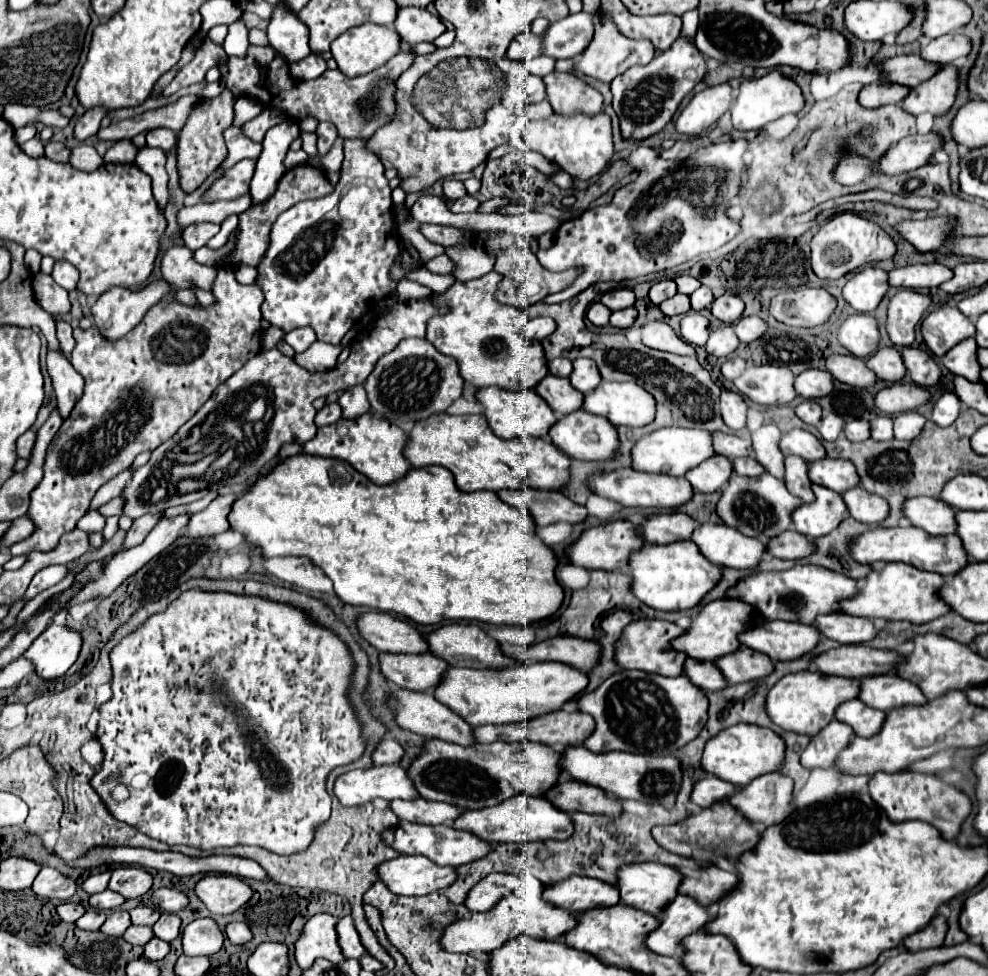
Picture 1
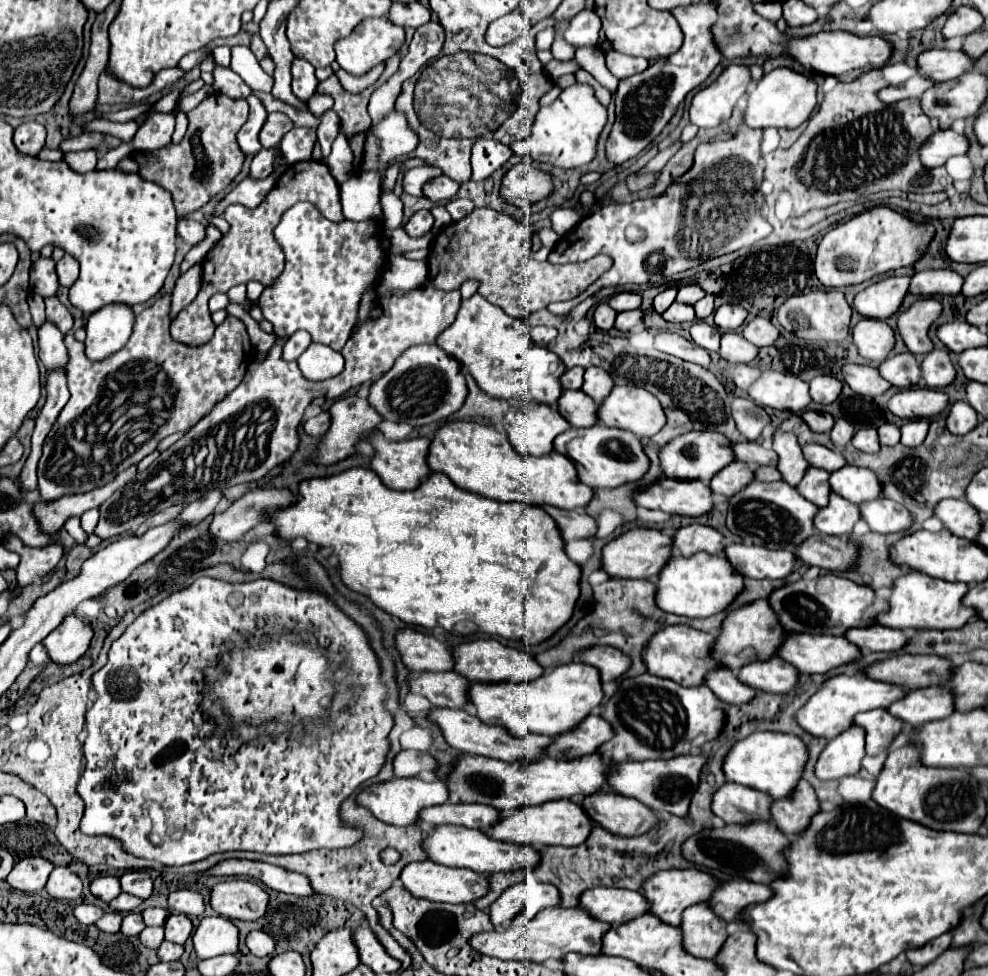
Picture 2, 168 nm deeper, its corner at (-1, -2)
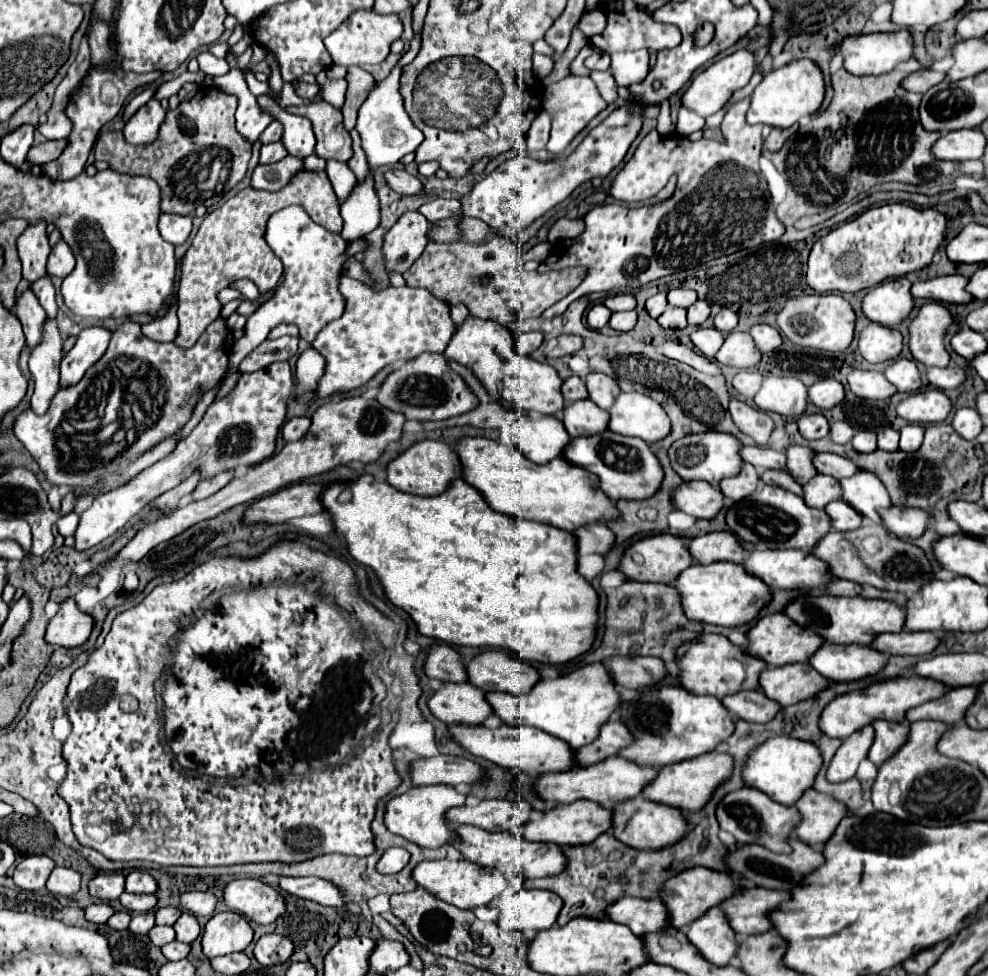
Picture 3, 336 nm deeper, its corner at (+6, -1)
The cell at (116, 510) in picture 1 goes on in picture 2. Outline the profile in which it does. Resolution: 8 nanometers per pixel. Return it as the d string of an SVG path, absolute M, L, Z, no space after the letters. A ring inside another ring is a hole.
M98 508L88 510L80 520L82 520L82 528L84 528L88 534L92 534L94 528L96 528L96 524L98 524L98 520L100 520L100 510L98 510Z

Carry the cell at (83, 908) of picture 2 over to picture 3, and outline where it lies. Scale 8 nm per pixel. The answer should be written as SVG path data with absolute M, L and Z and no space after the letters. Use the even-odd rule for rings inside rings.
M95 903L95 905L89 905L87 911L85 911L85 919L87 921L93 921L97 925L103 925L111 915L113 915L113 907L107 905L107 903Z

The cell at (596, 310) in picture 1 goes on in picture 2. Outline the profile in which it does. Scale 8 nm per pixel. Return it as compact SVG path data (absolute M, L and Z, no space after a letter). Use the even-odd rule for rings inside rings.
M600 302L594 310L594 324L600 330L610 330L614 326L614 320L616 320L616 312L606 302Z

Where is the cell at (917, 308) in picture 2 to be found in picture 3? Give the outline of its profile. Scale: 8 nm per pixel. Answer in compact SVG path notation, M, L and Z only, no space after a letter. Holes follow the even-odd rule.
M929 301L911 321L909 347L913 357L925 367L947 367L951 357L945 349L945 333L951 325L951 313L941 303Z

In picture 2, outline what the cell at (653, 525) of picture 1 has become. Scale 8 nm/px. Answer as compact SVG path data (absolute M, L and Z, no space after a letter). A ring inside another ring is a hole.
M688 524L680 526L672 538L676 552L682 556L692 556L694 552L710 552L720 554L724 550L724 538L710 526L704 524Z

